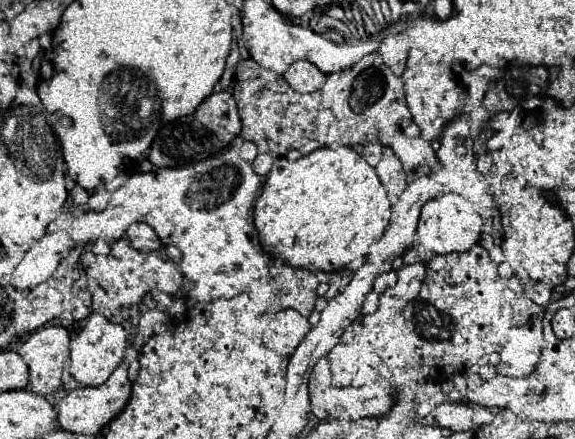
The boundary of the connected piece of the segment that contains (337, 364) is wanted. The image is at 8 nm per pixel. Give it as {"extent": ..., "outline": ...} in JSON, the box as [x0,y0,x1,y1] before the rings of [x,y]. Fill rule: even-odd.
{"extent":[328,343,358,387],"outline":[[[338,343],[328,353],[328,361],[332,367],[332,385],[336,385],[336,387],[350,385],[358,371],[358,355],[354,353],[352,345]]]}

